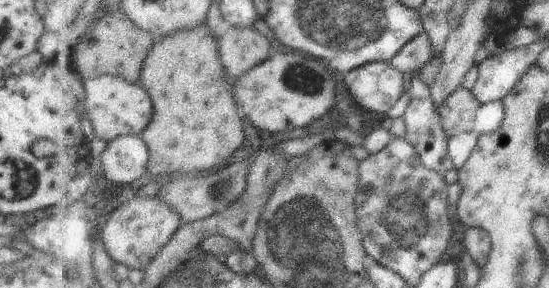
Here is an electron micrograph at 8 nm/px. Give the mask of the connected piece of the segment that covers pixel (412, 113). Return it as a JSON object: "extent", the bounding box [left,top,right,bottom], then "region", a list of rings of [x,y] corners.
{"extent":[405,74,457,175],"region":[[[416,74],[409,79],[408,91],[413,100],[411,100],[411,105],[406,110],[405,120],[408,127],[408,133],[405,138],[414,146],[417,146],[417,151],[420,152],[421,159],[425,166],[429,169],[435,169],[443,175],[447,174],[449,170],[453,170],[457,167],[453,158],[451,158],[451,154],[449,154],[450,139],[443,126],[440,110],[437,110],[432,88],[427,86],[427,84],[421,80],[420,76]]]}

